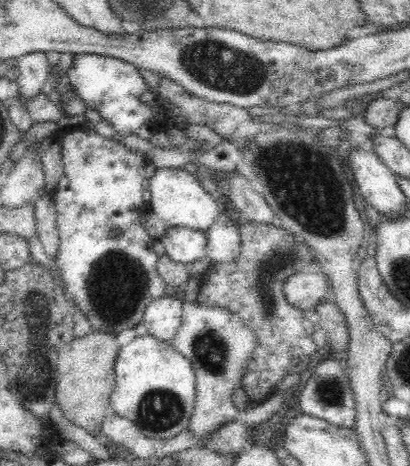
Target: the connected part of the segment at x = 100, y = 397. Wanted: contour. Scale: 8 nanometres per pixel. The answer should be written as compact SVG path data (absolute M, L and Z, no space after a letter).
M89 332L81 338L73 338L62 346L58 352L57 359L57 383L54 393L58 408L62 415L72 424L86 429L86 431L101 440L103 437L102 422L110 409L110 396L115 386L114 365L119 352L116 344L116 336L104 332Z

